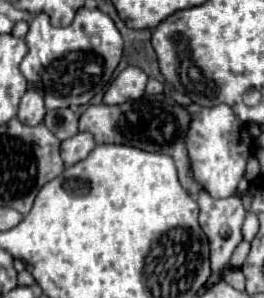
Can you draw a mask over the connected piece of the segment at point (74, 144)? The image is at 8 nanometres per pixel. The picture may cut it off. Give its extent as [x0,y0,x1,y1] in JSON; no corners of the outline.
[61,133,95,167]

